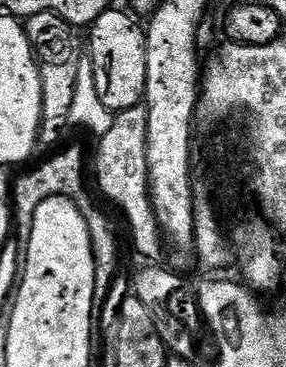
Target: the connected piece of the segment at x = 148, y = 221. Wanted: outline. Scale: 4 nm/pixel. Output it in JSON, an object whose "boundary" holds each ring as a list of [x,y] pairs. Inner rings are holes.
{"boundary":[[[143,106],[131,107],[115,116],[110,131],[99,136],[100,148],[96,151],[96,179],[104,190],[104,195],[112,203],[117,203],[128,218],[132,230],[132,243],[136,251],[152,259],[162,247],[160,222],[152,208],[152,198],[148,192],[148,162],[146,161],[146,121],[147,110]]]}

